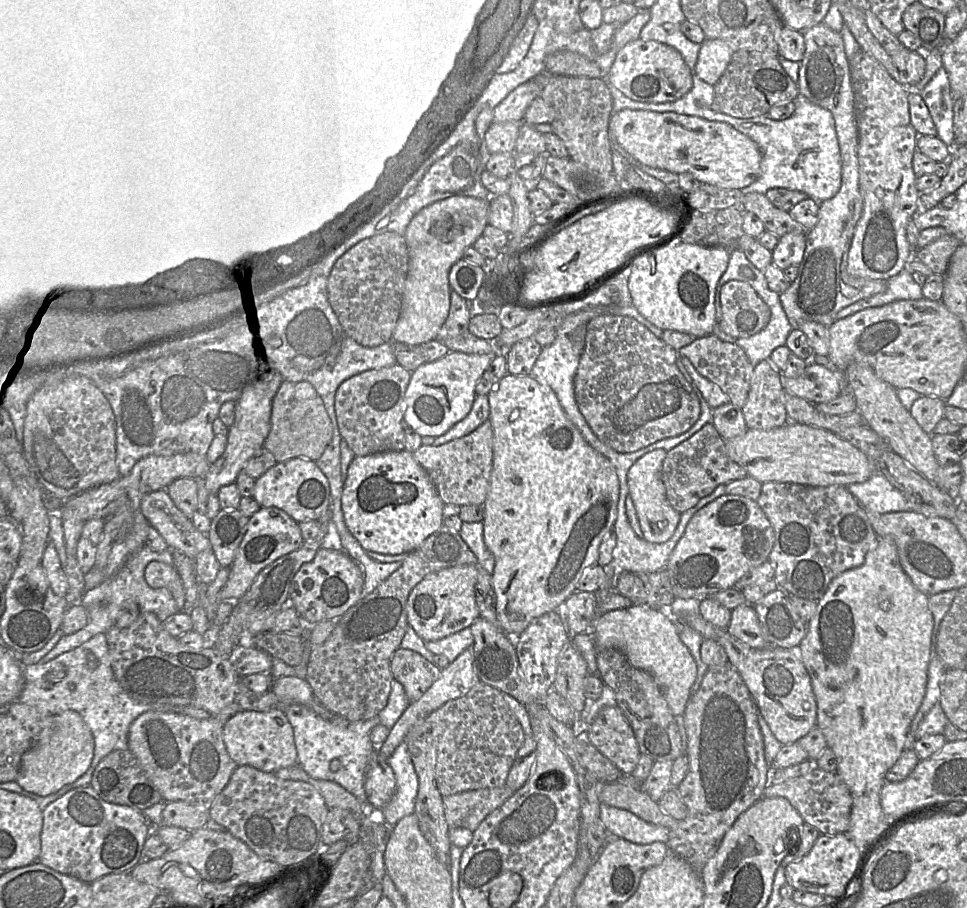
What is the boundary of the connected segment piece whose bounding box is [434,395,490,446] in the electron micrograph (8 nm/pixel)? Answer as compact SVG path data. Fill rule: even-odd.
M476 395L469 414L452 426L447 432L434 440L434 446L439 446L452 440L468 435L489 419L490 406L488 395Z

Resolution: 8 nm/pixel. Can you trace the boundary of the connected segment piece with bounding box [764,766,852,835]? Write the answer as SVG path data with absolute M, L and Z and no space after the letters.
M814 766L813 770L804 776L779 784L769 784L764 797L787 799L804 822L815 827L823 835L836 835L848 831L852 796L838 773L827 772Z

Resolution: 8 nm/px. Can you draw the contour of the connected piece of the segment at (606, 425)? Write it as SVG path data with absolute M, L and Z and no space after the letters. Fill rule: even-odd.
M602 314L587 323L585 345L574 378L578 408L600 441L618 453L632 453L685 433L698 420L701 406L677 350L627 316Z

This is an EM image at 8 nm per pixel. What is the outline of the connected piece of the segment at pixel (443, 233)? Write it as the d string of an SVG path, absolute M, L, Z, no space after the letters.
M452 196L423 208L411 220L404 235L409 253L408 273L404 283L400 316L392 336L393 342L419 346L436 338L450 309L450 269L463 257L464 251L483 235L484 229L488 225L489 209L490 200L469 196Z

